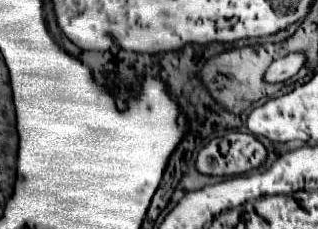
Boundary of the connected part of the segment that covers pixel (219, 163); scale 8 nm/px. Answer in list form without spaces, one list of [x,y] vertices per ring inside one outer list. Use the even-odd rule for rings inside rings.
[[[231,131],[231,135],[209,141],[199,151],[195,165],[201,175],[231,177],[257,169],[265,155],[265,147],[253,135]]]

